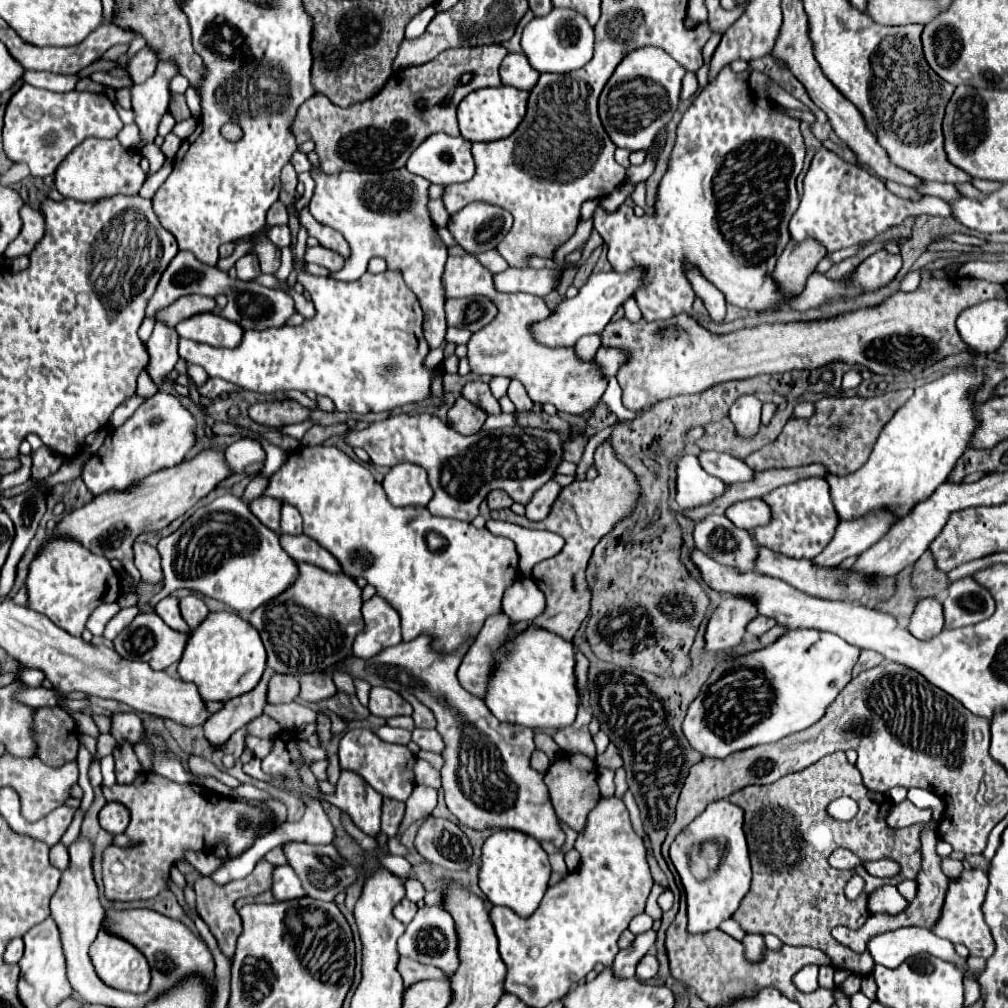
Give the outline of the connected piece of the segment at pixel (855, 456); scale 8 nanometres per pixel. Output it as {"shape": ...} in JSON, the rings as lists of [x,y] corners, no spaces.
{"shape":[[[896,389],[888,391],[880,397],[824,397],[816,403],[816,415],[810,419],[792,417],[780,437],[754,451],[744,461],[752,465],[756,471],[766,469],[788,469],[788,467],[802,467],[810,463],[822,463],[834,475],[848,475],[858,471],[870,457],[872,445],[882,431],[882,427],[892,419],[898,407],[902,407],[910,397],[912,389]]]}

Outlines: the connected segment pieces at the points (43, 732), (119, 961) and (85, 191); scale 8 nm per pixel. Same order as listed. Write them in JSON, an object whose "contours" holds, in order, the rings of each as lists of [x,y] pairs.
{"contours":[[[[58,705],[36,709],[36,743],[40,745],[40,761],[48,767],[62,767],[76,759],[78,737],[74,717]]],[[[104,927],[98,931],[98,937],[90,945],[90,959],[92,959],[92,965],[98,973],[98,977],[110,987],[130,991],[130,993],[144,993],[150,985],[150,967],[146,965],[144,955],[130,941],[126,941],[118,935],[114,937]]],[[[90,137],[64,159],[64,165],[56,169],[54,185],[56,189],[76,201],[98,201],[116,193],[122,195],[138,195],[140,187],[146,181],[146,173],[140,169],[142,155],[136,149],[124,149],[118,139],[98,139]]]]}

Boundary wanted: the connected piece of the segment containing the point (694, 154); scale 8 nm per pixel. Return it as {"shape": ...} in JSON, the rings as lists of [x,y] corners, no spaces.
{"shape":[[[726,65],[714,81],[702,89],[678,125],[676,147],[658,187],[656,217],[646,213],[638,217],[625,203],[612,213],[602,205],[596,207],[594,229],[608,245],[612,269],[618,273],[628,273],[634,267],[644,269],[644,285],[634,297],[648,321],[692,313],[696,295],[684,275],[684,263],[696,267],[704,279],[722,291],[730,305],[764,311],[784,303],[776,293],[772,269],[790,241],[788,223],[800,205],[796,177],[804,165],[806,145],[800,133],[800,119],[790,117],[776,105],[768,93],[770,83],[774,81],[762,71],[748,67],[742,73],[734,73],[730,65]]]}

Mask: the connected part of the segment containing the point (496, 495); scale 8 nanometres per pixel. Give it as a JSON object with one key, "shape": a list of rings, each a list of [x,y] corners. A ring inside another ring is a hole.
{"shape":[[[490,491],[486,501],[488,501],[490,509],[504,509],[504,507],[510,507],[514,503],[512,497],[508,497],[508,493],[504,493],[504,491]]]}

